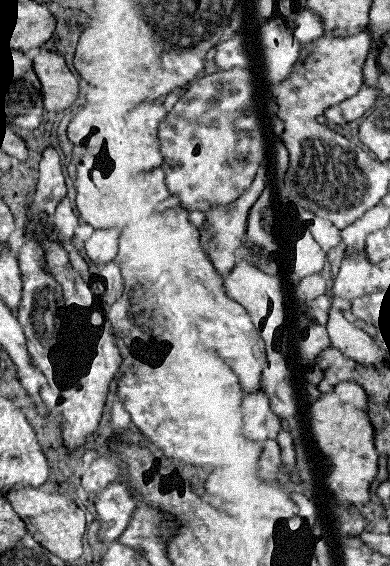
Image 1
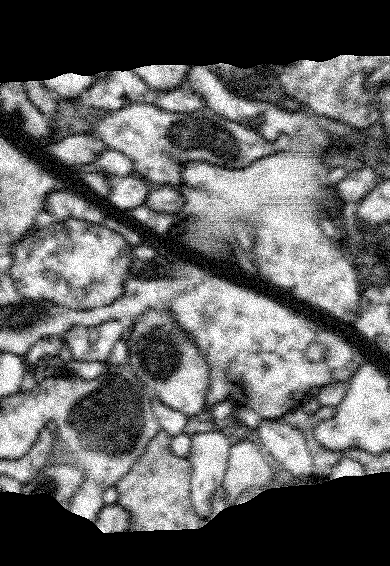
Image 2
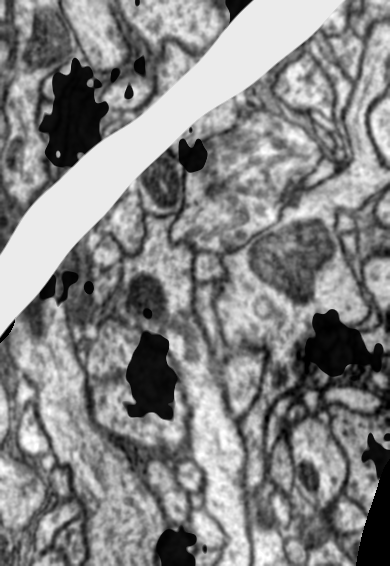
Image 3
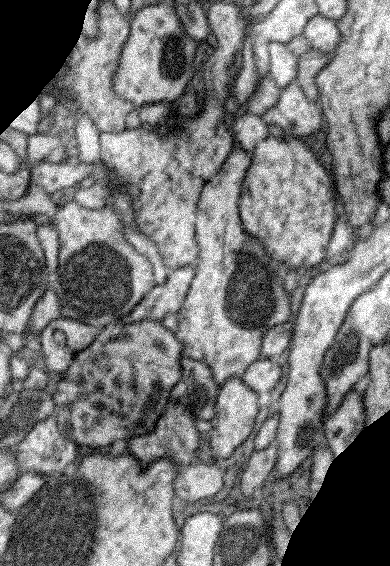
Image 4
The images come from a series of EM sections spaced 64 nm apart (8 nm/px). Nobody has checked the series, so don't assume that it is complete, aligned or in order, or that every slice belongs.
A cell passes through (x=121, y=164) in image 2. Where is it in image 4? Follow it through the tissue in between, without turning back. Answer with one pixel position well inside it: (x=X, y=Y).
(x=268, y=431)

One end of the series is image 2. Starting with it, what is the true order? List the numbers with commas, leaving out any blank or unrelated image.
2, 1, 4, 3

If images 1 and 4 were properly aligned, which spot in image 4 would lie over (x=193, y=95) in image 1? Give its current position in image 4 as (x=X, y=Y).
(x=111, y=439)

